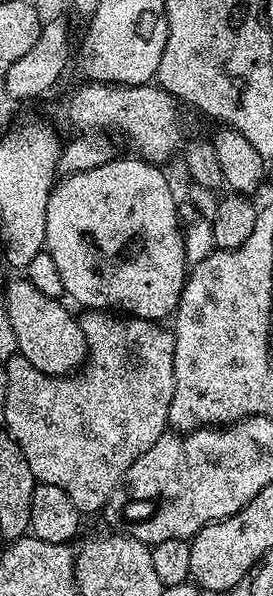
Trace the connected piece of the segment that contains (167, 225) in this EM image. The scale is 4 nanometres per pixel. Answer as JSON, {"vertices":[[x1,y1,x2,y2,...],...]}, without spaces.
{"vertices":[[139,157,111,159,106,165,98,165,98,169,86,169,77,175,61,178,52,188,52,196,46,205,46,237,45,248,54,257,58,265,58,273,62,277,65,296,76,303,81,303,81,308,94,311,107,311,109,313,123,313,128,317,137,319,150,319,164,321,171,316,180,304,180,294,184,288,186,278,186,264,184,262,184,233,182,230,182,216,178,210,178,198,172,192,168,179,163,175,161,168,155,163,146,163]]}

